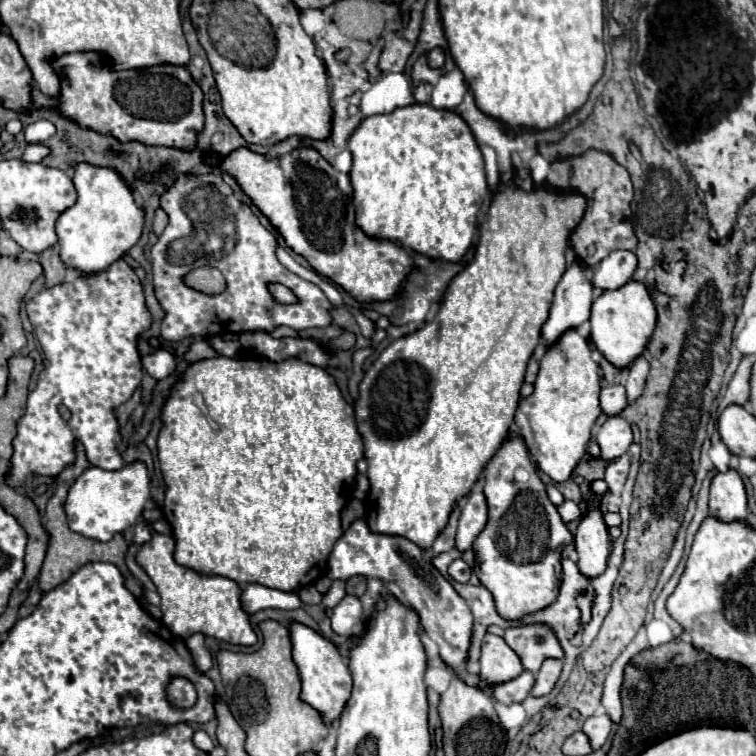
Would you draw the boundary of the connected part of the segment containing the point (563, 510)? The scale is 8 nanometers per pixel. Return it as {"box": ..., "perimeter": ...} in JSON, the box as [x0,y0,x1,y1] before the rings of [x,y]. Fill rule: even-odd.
{"box":[558,501,582,523],"perimeter":[[[564,501],[564,503],[558,507],[558,513],[560,513],[560,517],[562,517],[564,523],[570,523],[570,521],[574,521],[574,519],[580,519],[580,515],[582,515],[578,503],[574,503],[574,501]]]}

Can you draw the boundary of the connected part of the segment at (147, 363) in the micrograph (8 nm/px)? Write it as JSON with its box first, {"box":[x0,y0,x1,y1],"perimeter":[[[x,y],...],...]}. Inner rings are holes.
{"box":[142,349,176,379],"perimeter":[[[158,349],[152,357],[142,357],[142,365],[154,379],[166,379],[176,370],[173,356],[165,349]]]}

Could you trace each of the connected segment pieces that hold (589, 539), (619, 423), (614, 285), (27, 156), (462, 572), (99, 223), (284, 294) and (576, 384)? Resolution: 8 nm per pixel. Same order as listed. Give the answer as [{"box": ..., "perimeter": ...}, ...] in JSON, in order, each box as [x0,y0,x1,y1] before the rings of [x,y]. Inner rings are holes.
[{"box":[576,481,610,579],"perimeter":[[[594,481],[592,483],[592,503],[588,507],[588,513],[582,517],[578,525],[576,537],[576,553],[578,553],[578,569],[588,579],[594,579],[606,571],[606,563],[610,557],[610,539],[608,529],[604,523],[604,515],[600,513],[600,497],[608,491],[606,481]]]},{"box":[596,417,632,461],"perimeter":[[[608,417],[608,421],[600,427],[596,435],[596,443],[600,445],[600,457],[604,461],[614,461],[632,443],[632,429],[624,417]]]},{"box":[592,251,636,291],"perimeter":[[[614,251],[610,253],[592,273],[594,289],[614,291],[628,283],[636,271],[636,255],[632,251]]]},{"box":[22,147,50,161],"perimeter":[[[26,147],[22,159],[24,161],[42,161],[46,155],[50,155],[48,147]]]},{"box":[448,559,470,583],"perimeter":[[[454,559],[448,567],[448,575],[458,583],[468,583],[470,579],[470,567],[462,559]]]},{"box":[58,163,144,277],"perimeter":[[[78,163],[72,169],[72,179],[78,201],[58,217],[58,251],[66,267],[80,271],[84,277],[94,277],[136,245],[142,233],[144,211],[114,169]]]},{"box":[270,283,296,303],"perimeter":[[[272,283],[272,285],[270,285],[270,293],[272,293],[274,299],[280,301],[280,303],[294,303],[294,301],[296,301],[294,293],[292,293],[288,287],[280,285],[280,283]]]},{"box":[516,329,600,483],"perimeter":[[[574,329],[566,331],[560,341],[546,351],[540,361],[540,373],[534,393],[522,397],[516,409],[516,429],[524,437],[530,457],[556,483],[570,479],[574,467],[584,457],[592,439],[592,425],[600,411],[600,375],[598,365],[590,357],[592,347]]]}]

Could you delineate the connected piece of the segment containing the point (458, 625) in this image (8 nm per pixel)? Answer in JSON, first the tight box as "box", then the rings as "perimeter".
{"box":[328,519,486,689],"perimeter":[[[364,519],[354,521],[352,527],[334,545],[334,551],[328,559],[328,577],[346,581],[354,575],[376,577],[376,579],[382,579],[386,583],[394,583],[396,587],[400,587],[402,593],[406,595],[408,605],[418,613],[424,631],[438,645],[440,657],[454,669],[454,673],[462,681],[466,681],[468,685],[486,689],[480,677],[466,671],[466,651],[468,651],[470,633],[472,633],[470,607],[454,591],[454,587],[440,575],[440,571],[432,567],[432,563],[426,559],[426,555],[422,553],[418,545],[402,537],[376,535],[368,529]]]}

